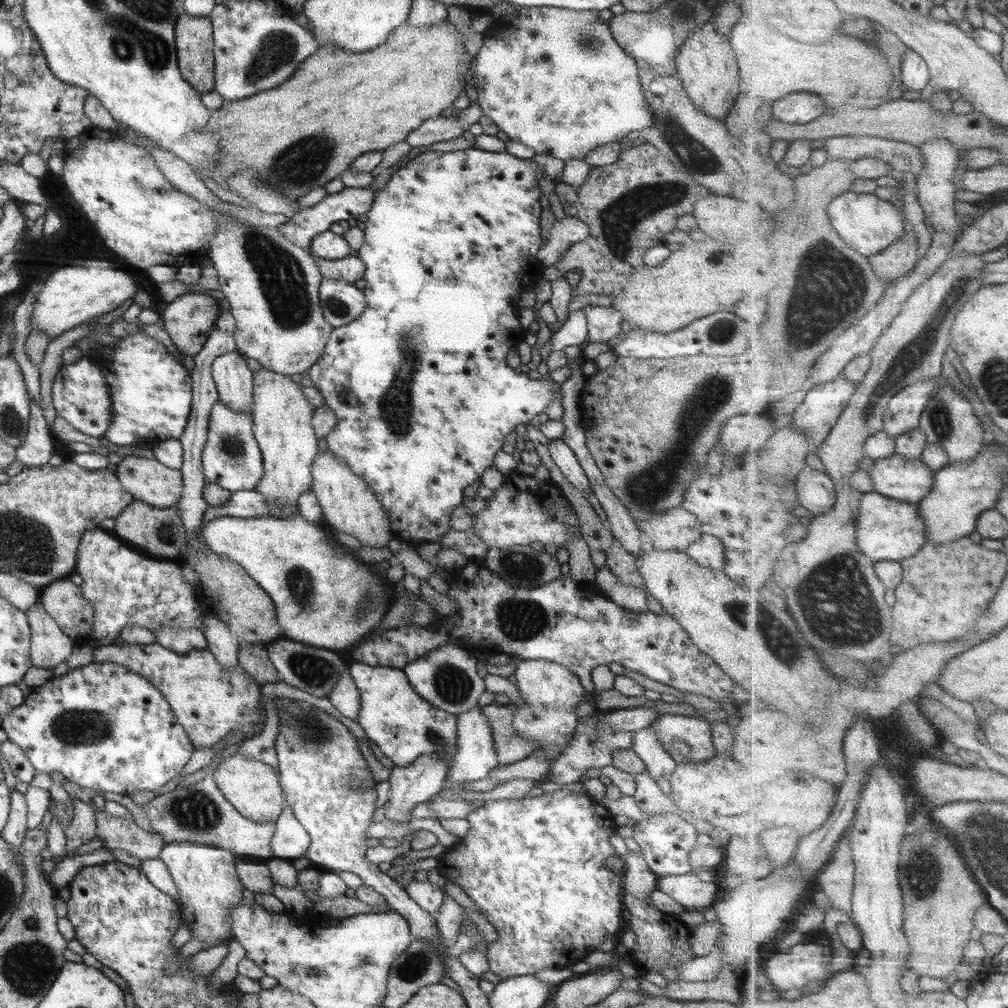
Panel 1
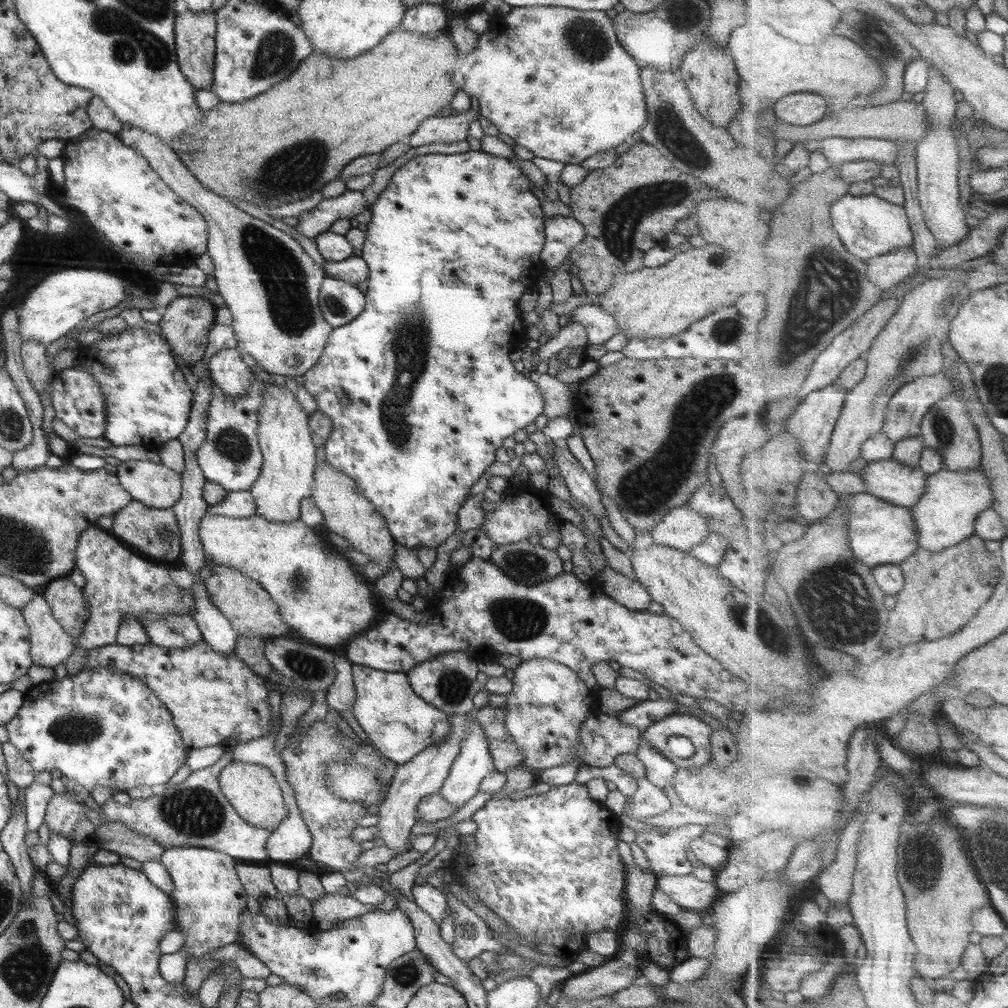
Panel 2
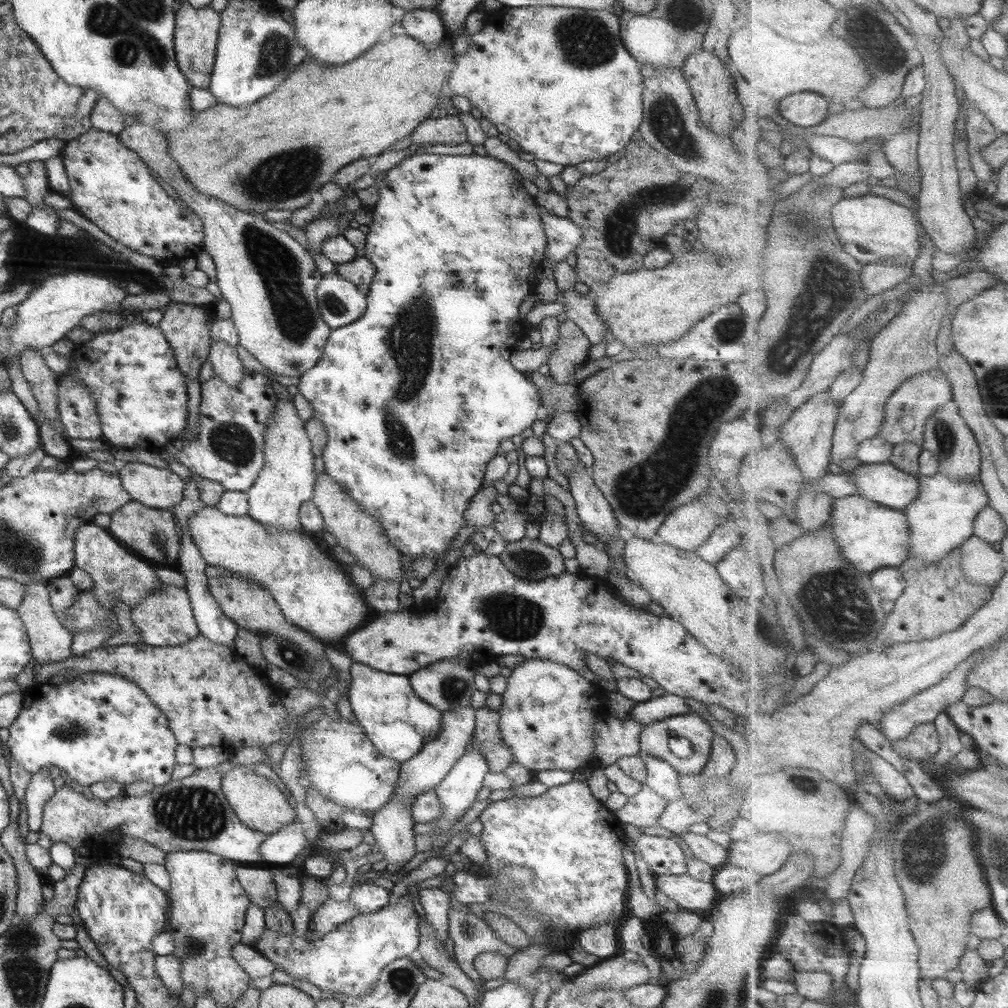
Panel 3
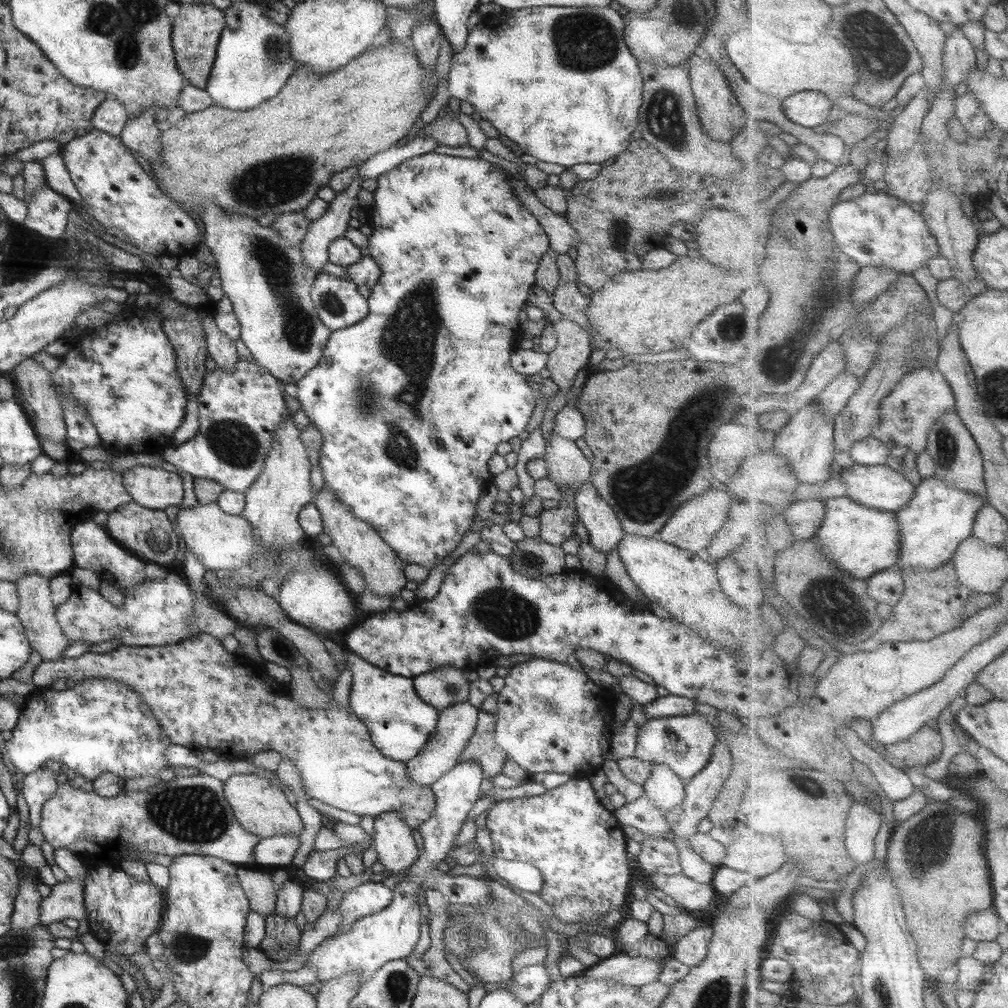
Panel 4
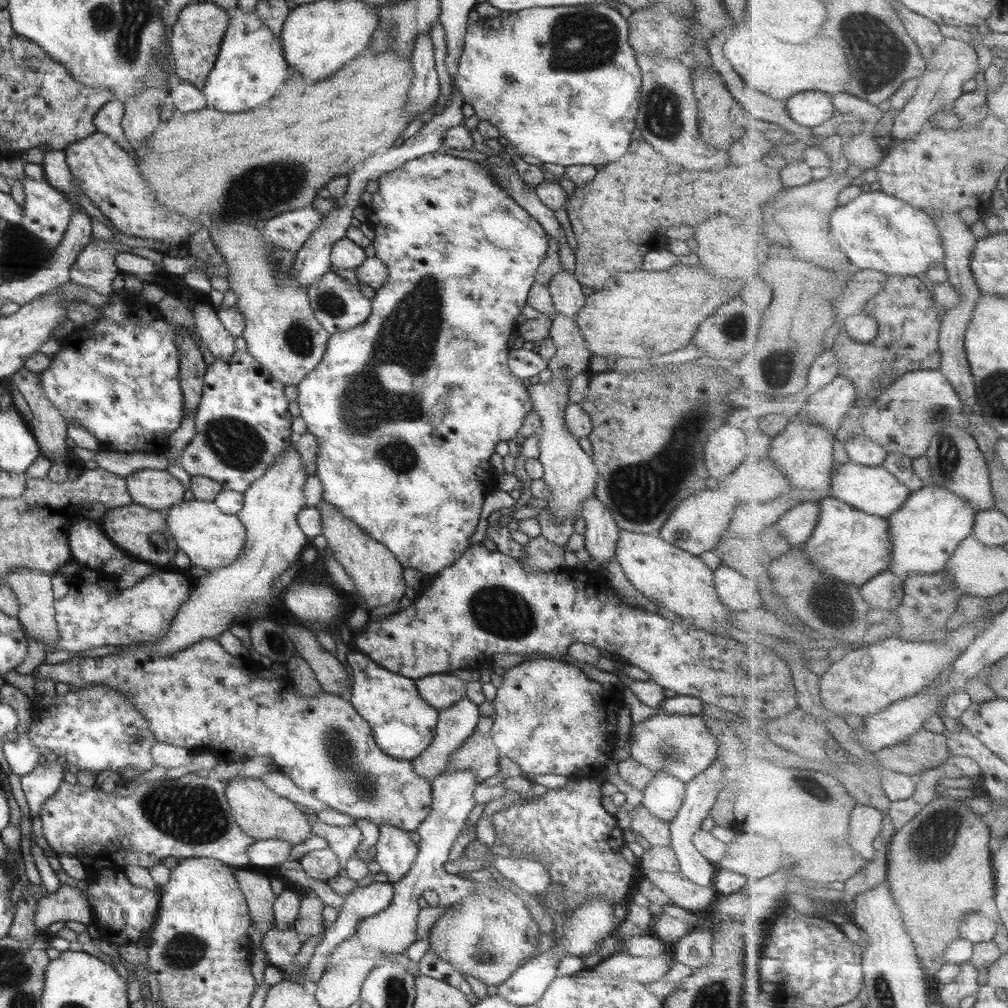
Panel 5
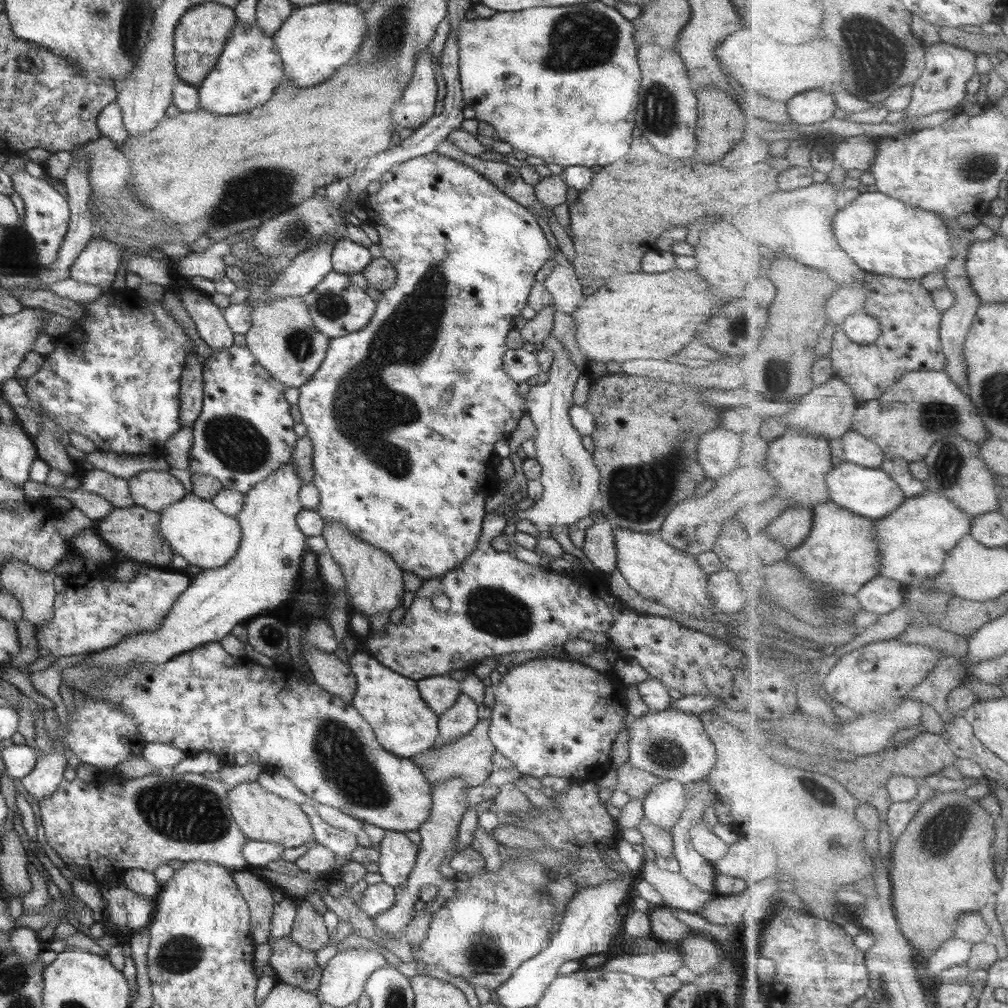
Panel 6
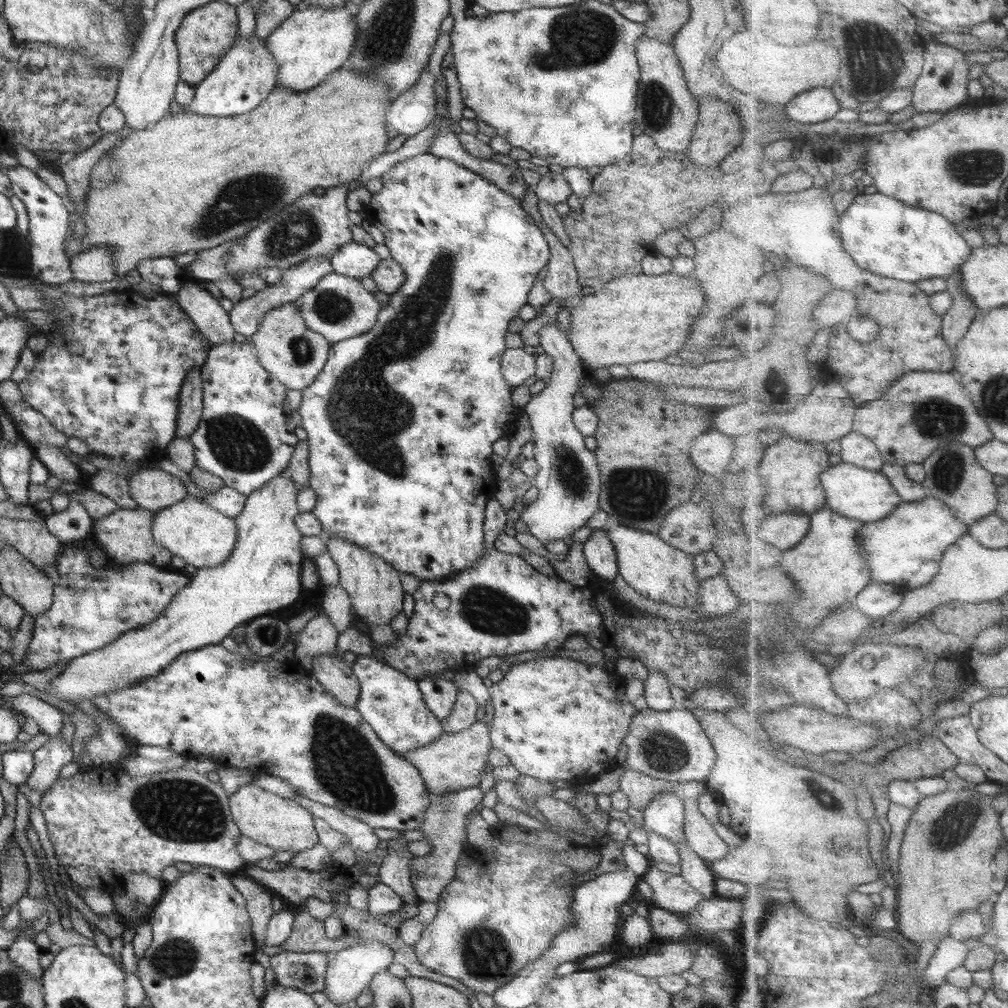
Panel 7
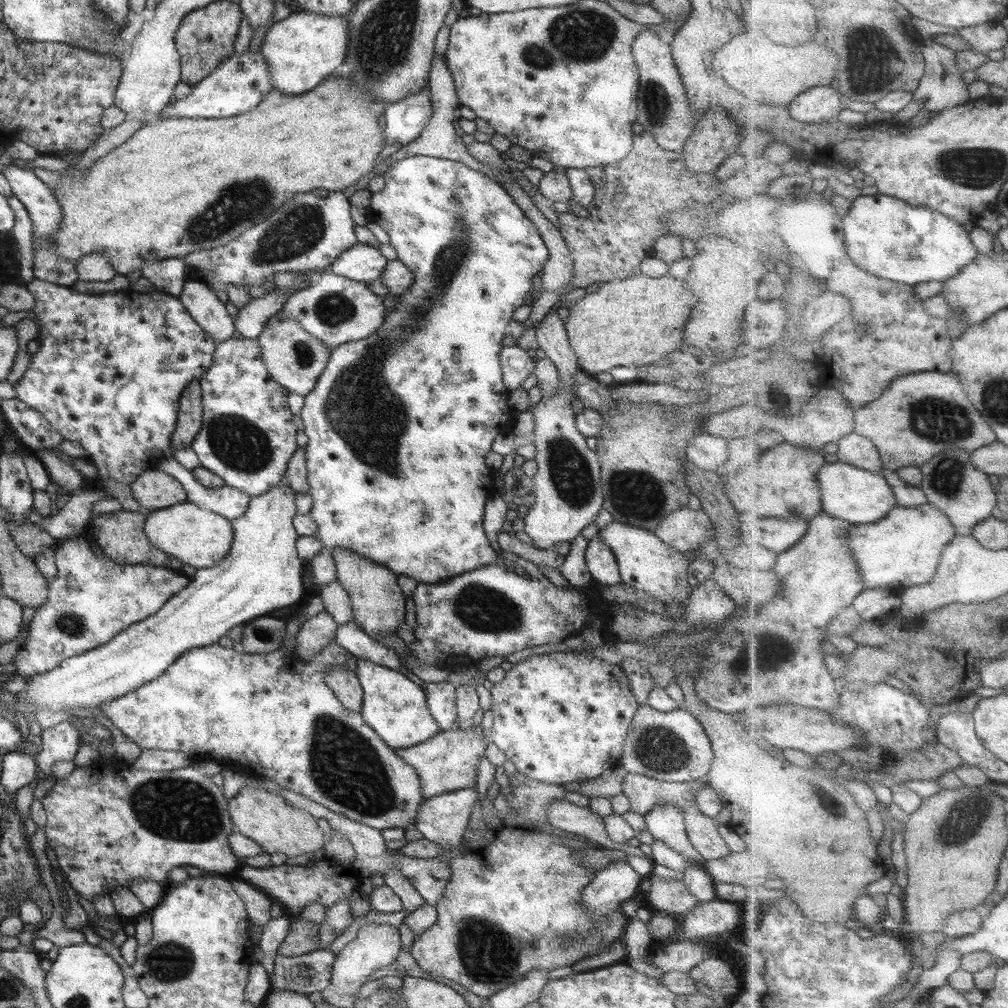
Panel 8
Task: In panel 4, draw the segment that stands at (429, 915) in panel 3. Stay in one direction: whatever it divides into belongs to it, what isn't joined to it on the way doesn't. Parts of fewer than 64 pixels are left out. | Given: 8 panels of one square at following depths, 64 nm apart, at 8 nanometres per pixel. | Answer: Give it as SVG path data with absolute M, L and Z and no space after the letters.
M426 889L426 904L430 910L429 935L430 949L424 953L422 961L430 970L433 977L453 985L461 992L468 993L470 986L455 972L445 959L444 931L448 927L450 914L447 911L449 902L437 890Z

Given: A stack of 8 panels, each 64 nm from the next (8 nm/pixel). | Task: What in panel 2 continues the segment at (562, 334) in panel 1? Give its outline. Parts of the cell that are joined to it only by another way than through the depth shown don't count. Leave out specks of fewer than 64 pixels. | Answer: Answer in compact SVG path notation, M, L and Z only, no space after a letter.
M568 317L564 321L560 332L558 332L552 340L548 340L543 348L539 348L538 362L548 363L548 357L555 356L565 349L582 347L582 345L587 345L587 343L588 338L586 338L586 329L582 326L582 323Z

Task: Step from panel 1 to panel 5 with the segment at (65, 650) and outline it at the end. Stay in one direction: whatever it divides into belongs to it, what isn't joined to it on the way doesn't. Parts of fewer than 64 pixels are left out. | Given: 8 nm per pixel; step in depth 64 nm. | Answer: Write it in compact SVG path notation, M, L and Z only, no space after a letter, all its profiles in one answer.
M15 568L12 572L5 574L3 582L10 585L15 592L19 602L18 620L45 650L51 650L59 640L59 628L55 621L55 596L52 588L54 573L46 574L32 568Z

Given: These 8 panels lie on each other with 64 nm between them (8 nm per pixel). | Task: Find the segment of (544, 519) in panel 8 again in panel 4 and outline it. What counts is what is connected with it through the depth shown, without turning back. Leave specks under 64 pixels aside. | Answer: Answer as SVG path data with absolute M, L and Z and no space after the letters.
M553 430L551 441L546 443L546 454L542 459L546 461L549 472L547 478L556 484L558 490L562 486L568 487L575 497L575 492L584 484L592 482L593 464L580 451L575 441L558 436Z

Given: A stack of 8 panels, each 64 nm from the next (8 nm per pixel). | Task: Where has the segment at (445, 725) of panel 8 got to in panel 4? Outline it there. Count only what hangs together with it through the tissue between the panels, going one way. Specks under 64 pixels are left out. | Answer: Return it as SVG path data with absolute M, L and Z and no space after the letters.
M443 666L412 679L419 698L439 712L469 699L470 684L465 669Z

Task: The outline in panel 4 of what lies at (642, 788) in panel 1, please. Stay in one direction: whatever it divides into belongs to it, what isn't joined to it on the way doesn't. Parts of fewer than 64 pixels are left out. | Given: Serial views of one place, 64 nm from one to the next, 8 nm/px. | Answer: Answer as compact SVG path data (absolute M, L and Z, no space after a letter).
M644 793L641 798L617 808L613 814L621 826L634 827L646 837L657 839L663 837L663 832L671 830L660 809Z

